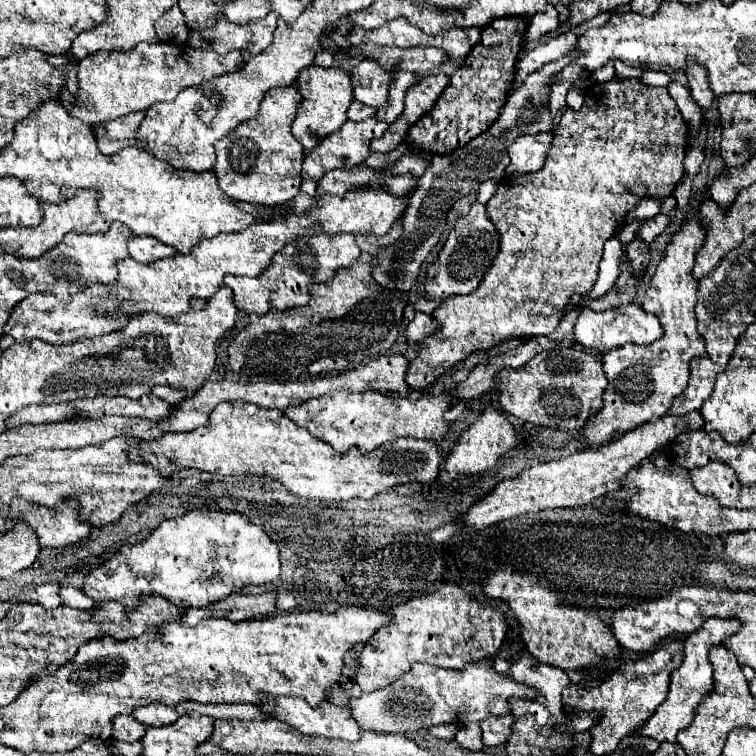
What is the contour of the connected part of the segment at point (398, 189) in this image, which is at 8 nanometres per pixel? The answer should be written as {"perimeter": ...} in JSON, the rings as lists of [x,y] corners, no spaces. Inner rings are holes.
{"perimeter":[[[386,175],[386,183],[388,183],[388,187],[390,187],[390,193],[394,193],[394,195],[402,195],[402,193],[410,191],[412,187],[416,187],[418,179],[412,177],[412,175],[398,175],[398,177],[394,177],[394,175]]]}

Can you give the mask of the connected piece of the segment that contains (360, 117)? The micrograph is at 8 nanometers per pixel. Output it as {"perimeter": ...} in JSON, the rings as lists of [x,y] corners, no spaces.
{"perimeter":[[[354,101],[348,109],[348,119],[350,121],[364,121],[368,117],[374,117],[374,113],[376,113],[376,109],[370,109],[368,105],[362,105],[360,101]]]}

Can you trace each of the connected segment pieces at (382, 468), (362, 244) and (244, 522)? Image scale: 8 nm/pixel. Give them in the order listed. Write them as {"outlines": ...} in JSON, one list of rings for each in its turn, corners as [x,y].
{"outlines":[[[[224,401],[222,405],[214,407],[208,427],[198,427],[188,433],[166,433],[154,441],[142,441],[140,447],[128,449],[128,457],[132,461],[150,463],[158,470],[173,466],[176,469],[198,469],[220,477],[258,477],[258,479],[276,477],[276,481],[284,485],[290,493],[314,501],[342,501],[354,497],[372,499],[374,495],[388,491],[394,485],[412,481],[428,483],[438,477],[438,465],[442,461],[442,453],[438,451],[434,441],[410,439],[410,437],[396,439],[370,453],[360,453],[358,449],[352,449],[350,453],[340,455],[324,441],[312,437],[306,429],[294,425],[288,417],[284,417],[276,409],[262,409],[246,401]]],[[[398,219],[394,223],[394,227],[386,235],[382,235],[382,237],[376,237],[376,235],[356,235],[356,243],[358,243],[358,247],[362,251],[366,251],[366,253],[370,253],[374,257],[378,253],[378,249],[392,245],[394,241],[400,239],[400,235],[402,235],[402,219]]],[[[190,511],[180,519],[162,521],[148,539],[122,545],[84,577],[82,591],[96,603],[118,601],[124,607],[138,607],[140,595],[156,593],[188,609],[206,607],[246,585],[274,583],[278,577],[278,547],[260,527],[236,513]]]]}

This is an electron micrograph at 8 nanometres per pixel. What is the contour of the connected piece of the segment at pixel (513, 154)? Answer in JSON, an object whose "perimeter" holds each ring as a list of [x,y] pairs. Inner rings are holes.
{"perimeter":[[[540,133],[540,135],[522,135],[514,145],[510,145],[510,165],[506,167],[508,175],[524,175],[534,173],[542,169],[546,161],[546,153],[552,143],[552,133]]]}

